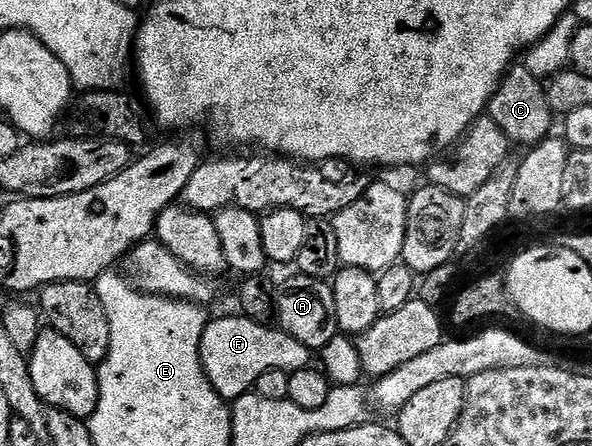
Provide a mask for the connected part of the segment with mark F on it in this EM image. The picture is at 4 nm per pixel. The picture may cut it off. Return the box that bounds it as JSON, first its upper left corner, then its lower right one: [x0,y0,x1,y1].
[201,316,314,400]

